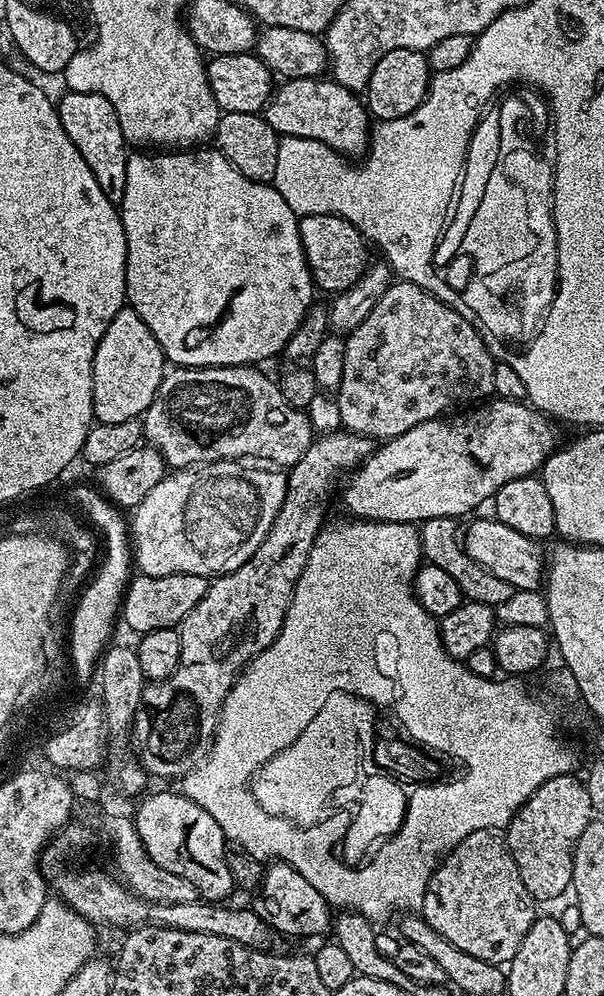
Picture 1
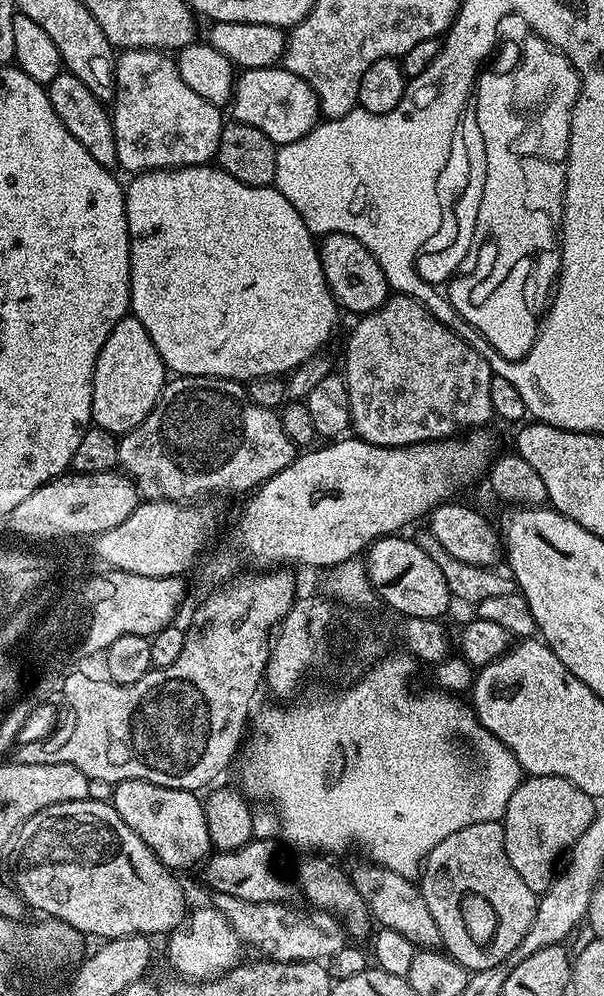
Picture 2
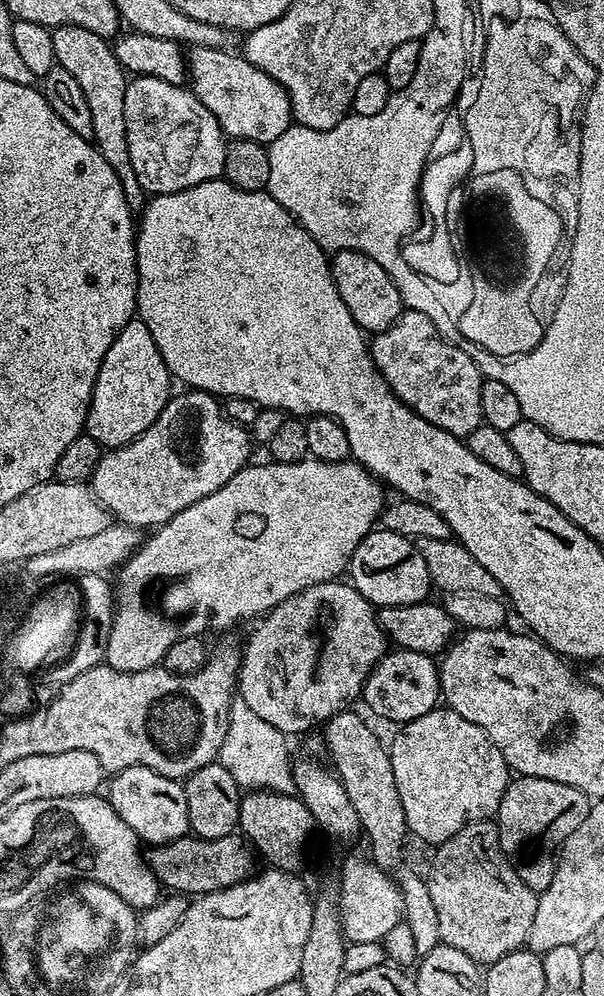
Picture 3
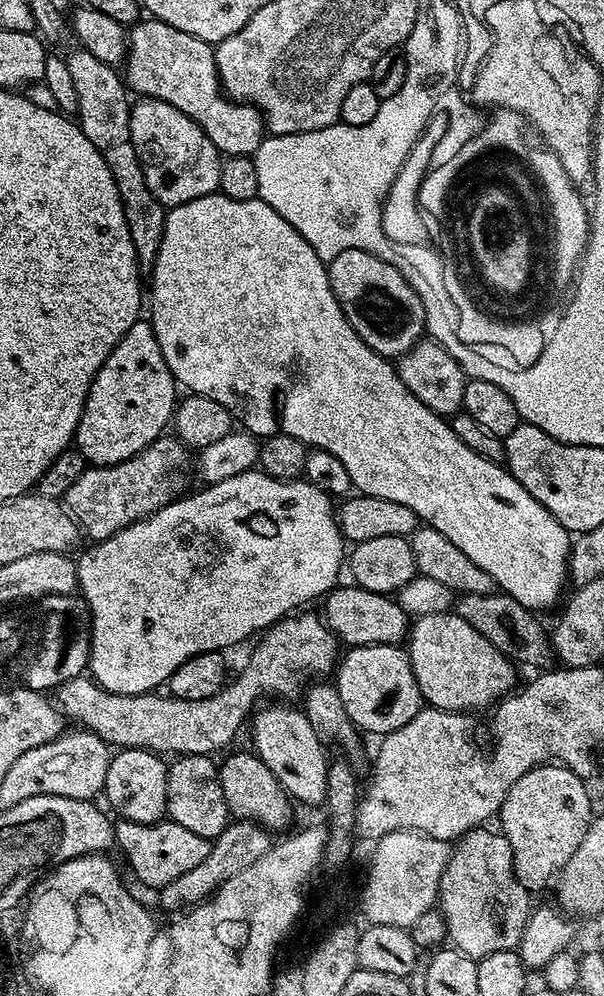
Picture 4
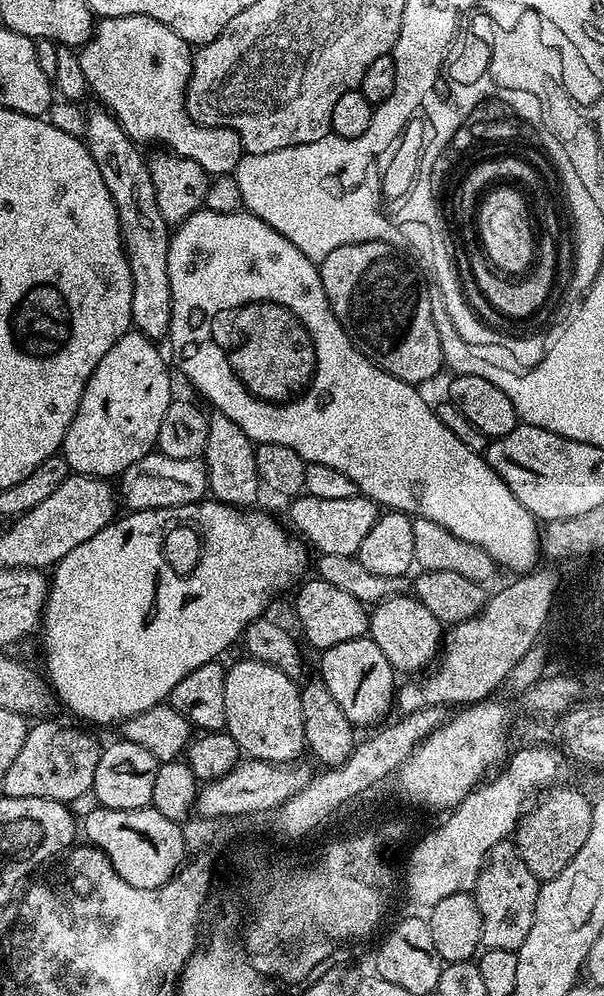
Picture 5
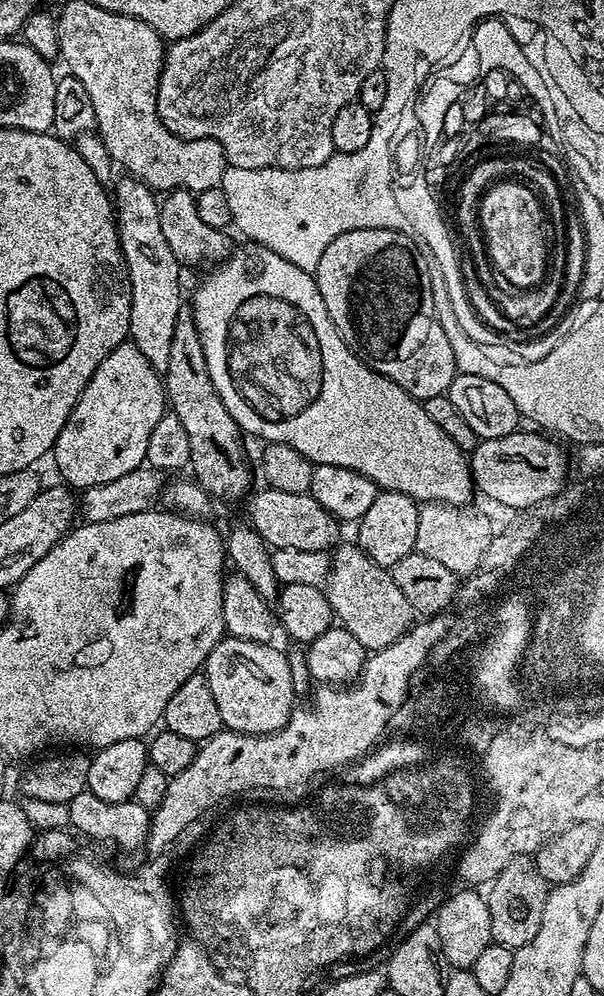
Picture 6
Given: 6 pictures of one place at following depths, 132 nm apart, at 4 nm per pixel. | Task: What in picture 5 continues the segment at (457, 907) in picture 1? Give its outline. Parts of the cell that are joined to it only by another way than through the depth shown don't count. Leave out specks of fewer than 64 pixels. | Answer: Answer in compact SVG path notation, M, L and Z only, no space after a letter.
M511 839L503 840L489 856L476 880L474 899L482 916L483 943L488 948L515 952L526 942L534 922L534 906L538 902L541 881L522 862L520 851Z

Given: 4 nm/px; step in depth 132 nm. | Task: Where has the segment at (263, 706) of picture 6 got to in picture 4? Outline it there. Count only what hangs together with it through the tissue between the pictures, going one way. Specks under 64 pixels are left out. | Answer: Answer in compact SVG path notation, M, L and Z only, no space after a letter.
M272 702L269 704L272 704L269 708L261 707L259 711L251 717L250 725L252 724L253 744L251 747L262 762L274 772L274 777L293 801L298 802L298 800L301 800L304 804L323 805L328 799L326 774L328 773L330 763L330 756L324 753L326 744L319 740L318 734L314 732L314 728L299 707L287 708L287 706L284 705L287 703L284 702Z

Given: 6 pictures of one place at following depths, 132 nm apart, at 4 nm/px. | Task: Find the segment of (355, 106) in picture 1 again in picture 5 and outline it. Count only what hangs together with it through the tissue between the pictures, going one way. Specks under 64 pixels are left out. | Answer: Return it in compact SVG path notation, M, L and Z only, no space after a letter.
M119 16L113 20L101 19L95 25L92 39L84 43L78 52L82 62L82 74L86 74L91 95L97 96L99 103L109 109L116 121L126 130L126 134L137 144L147 146L153 140L156 144L165 144L169 153L190 158L198 162L209 177L231 176L238 162L246 154L238 134L229 128L207 128L194 122L184 108L184 95L188 89L188 80L192 77L193 49L170 26L162 26L149 16Z

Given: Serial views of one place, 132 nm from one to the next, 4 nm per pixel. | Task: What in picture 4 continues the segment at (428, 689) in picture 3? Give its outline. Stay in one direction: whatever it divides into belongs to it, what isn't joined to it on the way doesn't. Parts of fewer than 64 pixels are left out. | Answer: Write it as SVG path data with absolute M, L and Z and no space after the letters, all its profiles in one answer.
M371 644L361 648L349 647L348 652L339 657L334 669L334 685L338 697L342 698L342 704L346 708L352 722L361 733L380 732L387 734L406 726L410 718L414 718L425 707L424 699L418 688L418 678L414 678L414 670L410 666L410 658L403 647L395 644Z

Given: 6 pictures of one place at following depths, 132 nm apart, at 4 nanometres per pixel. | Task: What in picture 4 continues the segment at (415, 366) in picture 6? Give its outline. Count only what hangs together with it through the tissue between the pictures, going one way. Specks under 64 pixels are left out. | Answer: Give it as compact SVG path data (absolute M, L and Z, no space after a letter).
M351 248L338 254L338 258L327 261L326 267L330 286L334 290L334 298L338 298L338 306L342 310L342 314L346 314L346 318L350 322L350 326L354 326L358 338L362 338L362 342L366 342L366 346L370 346L370 350L374 350L379 356L385 358L399 358L405 356L425 335L422 298L418 298L418 294L414 294L414 286L410 286L410 282L406 282L406 278L402 278L402 274L394 266L390 266L390 262L369 252Z

